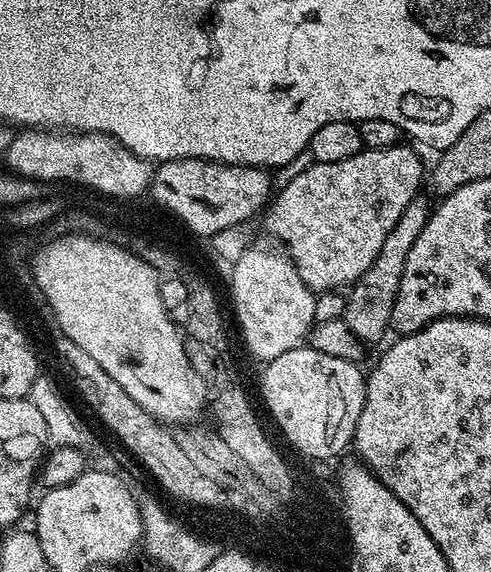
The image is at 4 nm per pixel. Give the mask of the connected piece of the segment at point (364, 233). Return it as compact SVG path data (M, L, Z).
M401 143L394 147L386 147L385 149L363 149L358 155L354 155L350 159L338 159L334 163L308 163L301 173L296 173L284 185L284 190L277 192L271 198L270 204L263 210L264 229L268 233L273 233L279 244L286 250L287 256L291 257L294 267L298 271L298 275L302 279L302 283L306 283L306 287L313 293L319 295L332 290L343 290L345 287L351 286L370 267L370 263L374 263L374 259L378 259L378 251L382 251L382 243L386 243L386 235L390 235L390 231L394 231L394 223L398 223L398 219L402 219L402 211L406 211L406 207L421 192L420 180L425 180L426 167L420 162L420 157L411 149L413 146L408 143Z

